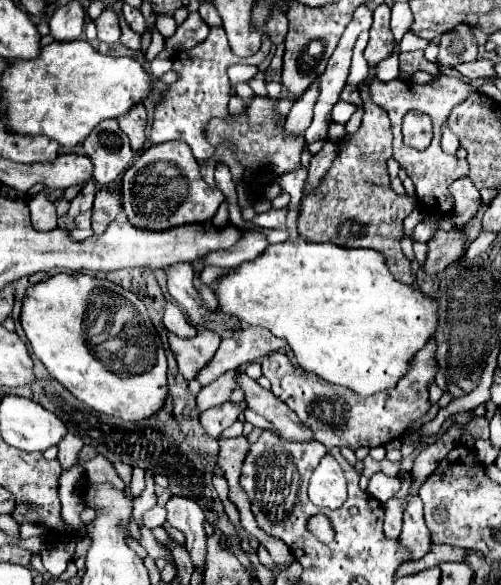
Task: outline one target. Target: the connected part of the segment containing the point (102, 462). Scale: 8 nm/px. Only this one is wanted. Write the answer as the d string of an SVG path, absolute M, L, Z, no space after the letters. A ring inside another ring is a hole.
M96 454L96 456L90 458L90 460L80 460L78 464L84 468L86 476L88 476L92 482L112 482L114 486L124 488L124 482L122 482L120 476L116 474L114 466L112 466L102 454Z

